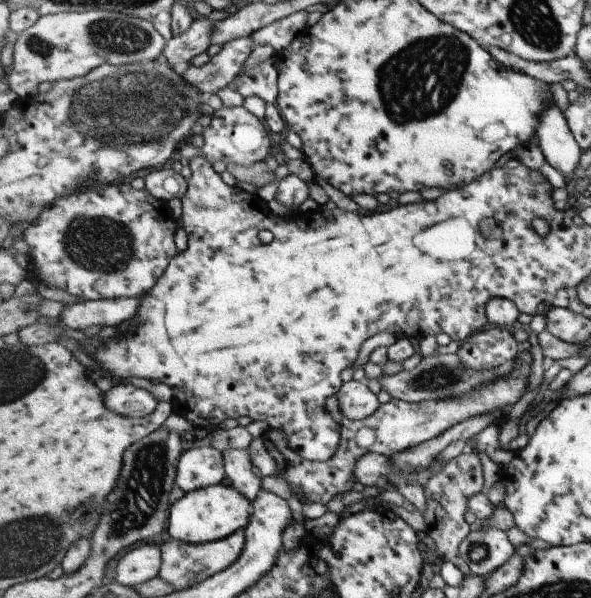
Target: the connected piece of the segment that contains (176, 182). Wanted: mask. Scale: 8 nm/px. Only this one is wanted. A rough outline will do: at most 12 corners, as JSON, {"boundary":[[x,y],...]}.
{"boundary":[[172,168],[151,170],[145,188],[155,199],[183,197],[187,180]]}

